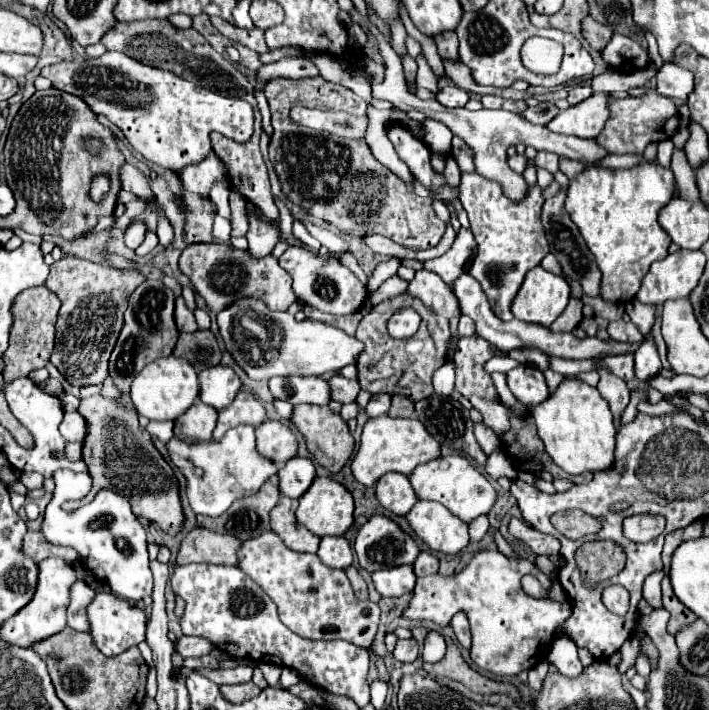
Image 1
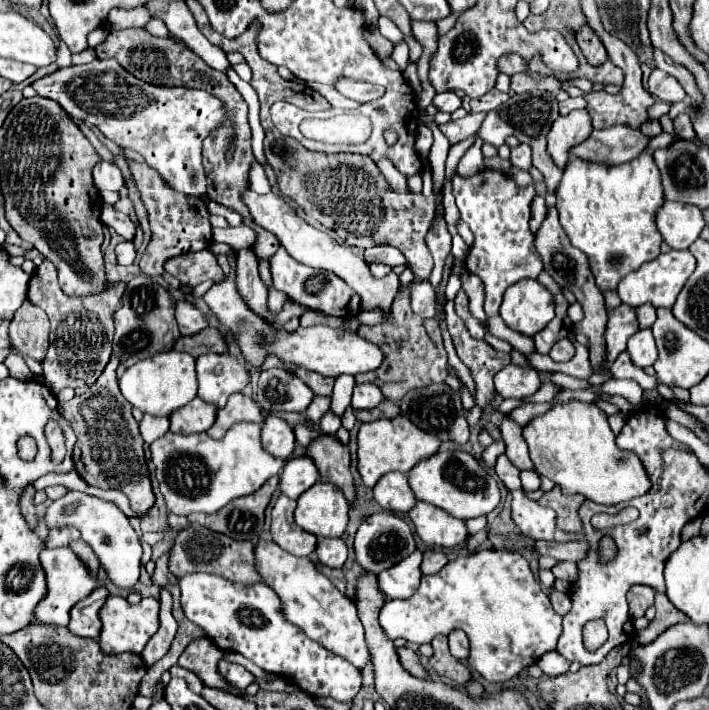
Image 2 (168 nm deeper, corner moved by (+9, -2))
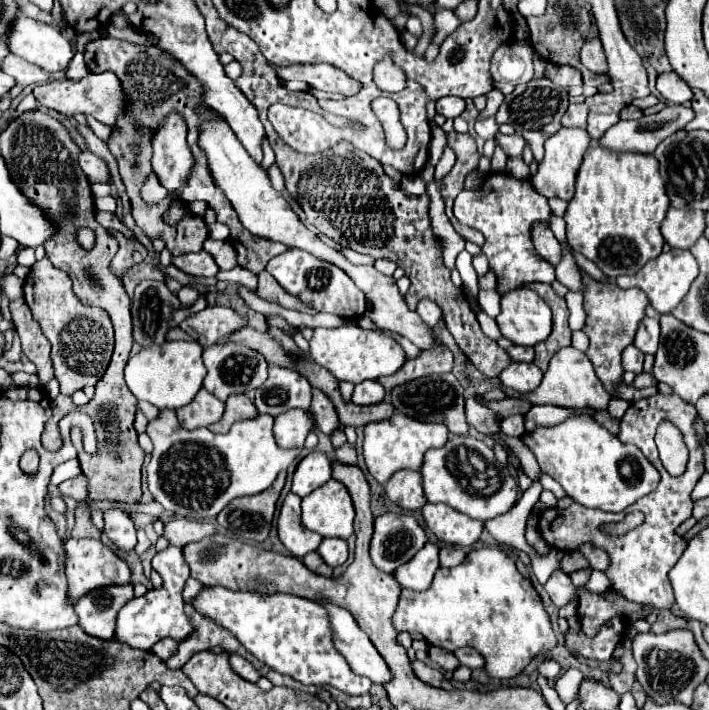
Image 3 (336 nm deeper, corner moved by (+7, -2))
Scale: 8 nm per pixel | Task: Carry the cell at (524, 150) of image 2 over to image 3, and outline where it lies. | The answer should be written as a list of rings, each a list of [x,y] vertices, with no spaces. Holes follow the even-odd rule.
[[[497,133],[495,135],[495,141],[505,151],[507,157],[521,157],[523,147],[525,147],[525,139],[519,137],[519,135],[503,135],[503,133]]]

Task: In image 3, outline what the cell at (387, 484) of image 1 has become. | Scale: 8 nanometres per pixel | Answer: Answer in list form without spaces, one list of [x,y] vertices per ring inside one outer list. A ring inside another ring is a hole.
[[[401,469],[387,481],[385,491],[387,491],[387,497],[393,503],[397,503],[401,509],[415,511],[427,503],[421,483],[423,483],[423,479],[421,479],[419,471]]]

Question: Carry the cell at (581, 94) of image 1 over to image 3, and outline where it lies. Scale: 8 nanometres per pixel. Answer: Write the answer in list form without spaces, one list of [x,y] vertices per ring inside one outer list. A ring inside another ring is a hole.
[[[571,103],[567,113],[563,115],[563,127],[579,127],[579,129],[585,129],[587,127],[587,105],[585,103]]]

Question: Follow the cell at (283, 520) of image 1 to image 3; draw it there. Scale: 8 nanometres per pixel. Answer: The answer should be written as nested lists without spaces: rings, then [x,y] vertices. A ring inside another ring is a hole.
[[[289,493],[285,497],[277,529],[279,529],[281,543],[297,559],[303,559],[311,551],[317,551],[317,547],[323,539],[319,533],[303,527],[303,523],[301,523],[301,497],[295,493]]]

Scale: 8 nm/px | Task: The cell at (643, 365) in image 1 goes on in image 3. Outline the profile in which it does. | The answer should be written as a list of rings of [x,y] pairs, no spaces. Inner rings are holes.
[[[645,317],[639,323],[639,329],[637,329],[633,345],[637,349],[641,349],[643,353],[655,353],[657,345],[659,345],[659,319]]]

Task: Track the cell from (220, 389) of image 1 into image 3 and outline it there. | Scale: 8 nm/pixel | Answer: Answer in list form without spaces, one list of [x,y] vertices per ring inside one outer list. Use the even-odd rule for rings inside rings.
[[[219,343],[219,345],[211,345],[203,351],[203,361],[207,367],[207,375],[205,375],[205,389],[209,393],[213,393],[215,397],[219,397],[221,401],[225,401],[231,393],[247,393],[251,389],[257,389],[265,379],[267,379],[267,361],[263,355],[259,355],[259,351],[249,349],[245,345],[239,343]]]

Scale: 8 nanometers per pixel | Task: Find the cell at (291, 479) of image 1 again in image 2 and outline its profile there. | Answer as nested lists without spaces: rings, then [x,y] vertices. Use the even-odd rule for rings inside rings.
[[[295,457],[285,461],[283,471],[279,475],[279,489],[283,495],[297,499],[303,491],[307,491],[311,485],[317,483],[317,467],[311,461],[311,457]]]

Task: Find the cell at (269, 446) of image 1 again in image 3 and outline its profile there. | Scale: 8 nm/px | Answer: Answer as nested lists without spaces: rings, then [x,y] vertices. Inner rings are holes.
[[[291,409],[275,417],[273,433],[275,441],[283,449],[303,447],[305,437],[315,427],[315,419],[309,409]]]

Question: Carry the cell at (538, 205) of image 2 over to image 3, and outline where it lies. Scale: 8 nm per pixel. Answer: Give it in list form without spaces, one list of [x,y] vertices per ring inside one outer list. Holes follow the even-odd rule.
[[[537,225],[537,227],[533,229],[533,243],[535,243],[535,249],[539,251],[539,255],[545,257],[547,261],[551,261],[553,265],[557,265],[557,263],[561,261],[563,249],[561,249],[559,241],[555,239],[555,235],[551,233],[549,227]]]

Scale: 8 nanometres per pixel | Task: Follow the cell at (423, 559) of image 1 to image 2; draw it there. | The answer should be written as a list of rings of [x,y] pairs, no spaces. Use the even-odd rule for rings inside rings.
[[[425,551],[423,561],[421,561],[421,571],[423,575],[433,575],[439,573],[447,565],[447,555],[441,551]]]

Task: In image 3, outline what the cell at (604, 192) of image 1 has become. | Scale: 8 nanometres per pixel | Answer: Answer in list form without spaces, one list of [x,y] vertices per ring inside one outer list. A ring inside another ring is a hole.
[[[591,145],[583,157],[583,165],[577,173],[575,197],[569,201],[565,211],[567,221],[567,241],[569,245],[591,259],[609,279],[619,275],[635,275],[647,261],[657,257],[663,247],[661,221],[669,209],[669,199],[665,193],[663,179],[659,175],[659,161],[645,153],[623,153],[611,151],[601,145]]]

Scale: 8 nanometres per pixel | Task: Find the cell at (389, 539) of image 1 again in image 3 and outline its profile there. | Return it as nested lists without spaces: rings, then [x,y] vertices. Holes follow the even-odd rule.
[[[383,513],[375,519],[371,559],[377,569],[393,573],[415,557],[427,543],[427,535],[415,517],[405,513]]]

